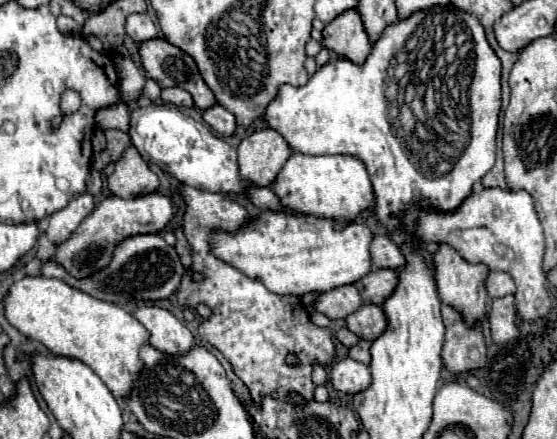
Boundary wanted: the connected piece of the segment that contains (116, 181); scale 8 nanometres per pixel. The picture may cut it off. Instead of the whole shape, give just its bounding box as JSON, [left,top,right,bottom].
[108,147,158,199]

